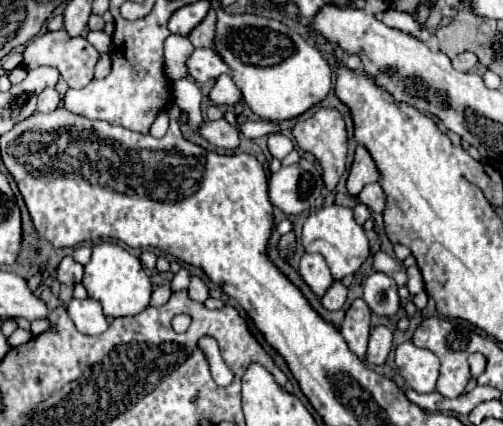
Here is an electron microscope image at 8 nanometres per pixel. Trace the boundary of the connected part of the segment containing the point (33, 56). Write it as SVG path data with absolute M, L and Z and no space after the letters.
M65 28L55 30L55 32L45 32L39 38L31 40L25 46L25 68L33 70L39 66L53 66L59 70L59 74L63 76L63 80L69 84L69 88L85 88L93 78L95 78L95 64L99 62L101 54L97 52L97 48L93 48L93 44L87 42L87 38L83 36L69 36L65 32Z

